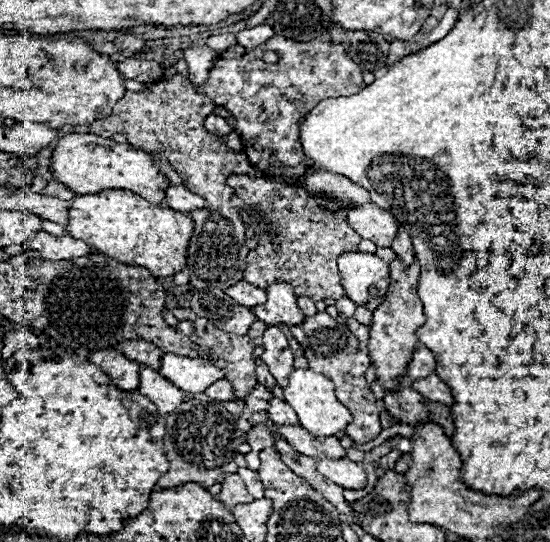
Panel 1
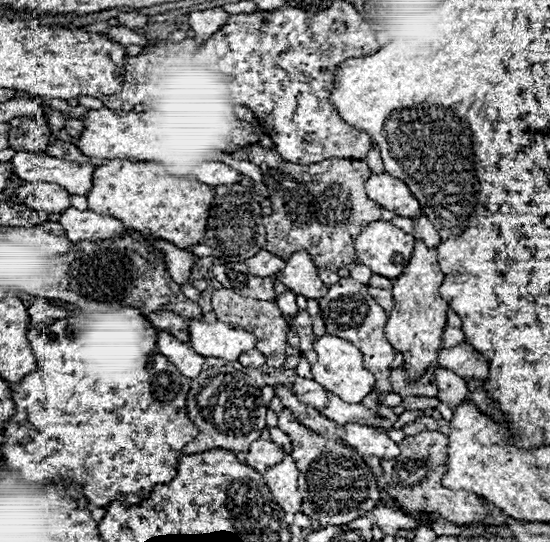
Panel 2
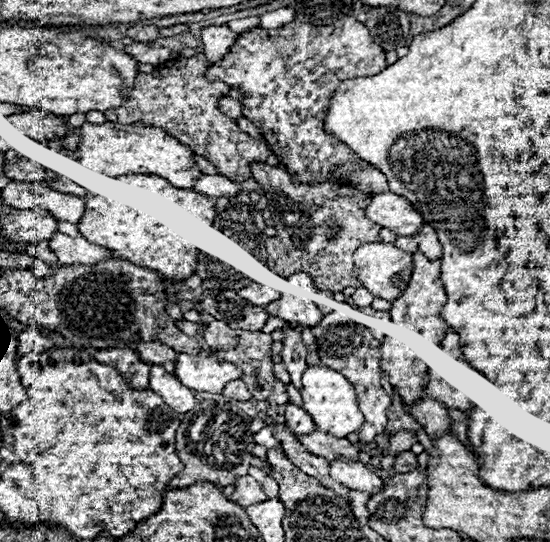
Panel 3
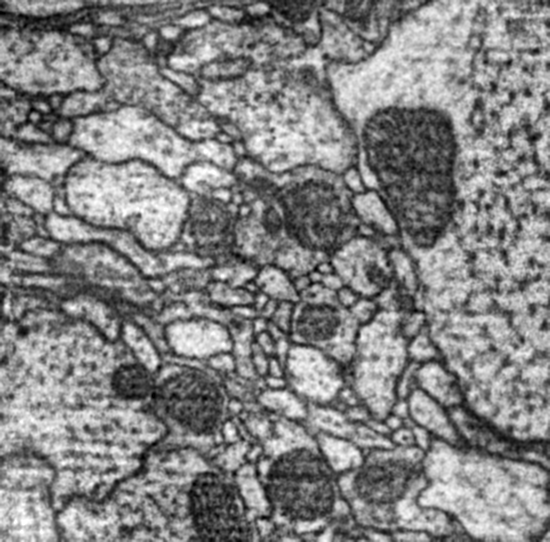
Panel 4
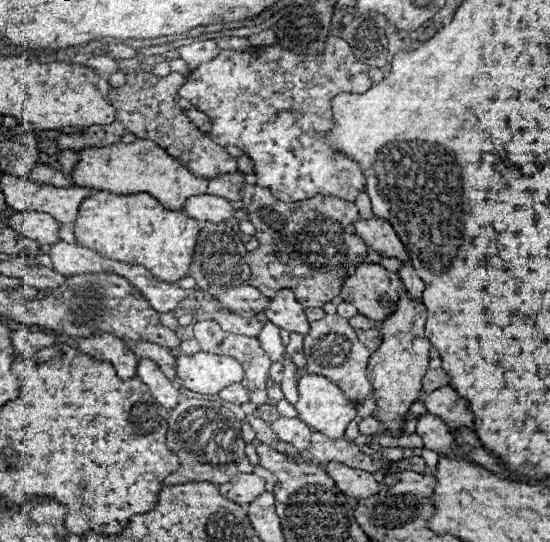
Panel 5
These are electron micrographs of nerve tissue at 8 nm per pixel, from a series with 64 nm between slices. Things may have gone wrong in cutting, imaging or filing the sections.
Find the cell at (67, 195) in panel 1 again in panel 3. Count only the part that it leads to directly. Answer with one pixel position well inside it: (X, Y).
(64, 183)

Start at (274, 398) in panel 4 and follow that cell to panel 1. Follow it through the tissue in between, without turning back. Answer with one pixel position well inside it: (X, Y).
(280, 413)

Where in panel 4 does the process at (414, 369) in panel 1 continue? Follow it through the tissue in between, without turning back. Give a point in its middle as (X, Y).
(421, 350)

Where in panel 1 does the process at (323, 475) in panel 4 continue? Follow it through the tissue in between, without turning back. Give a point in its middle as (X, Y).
(303, 522)

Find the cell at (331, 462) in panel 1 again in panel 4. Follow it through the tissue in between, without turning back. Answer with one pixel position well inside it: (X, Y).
(344, 456)

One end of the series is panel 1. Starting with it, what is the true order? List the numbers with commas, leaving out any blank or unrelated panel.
1, 3, 2, 5, 4

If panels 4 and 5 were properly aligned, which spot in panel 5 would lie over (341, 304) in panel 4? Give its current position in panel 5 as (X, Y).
(355, 334)

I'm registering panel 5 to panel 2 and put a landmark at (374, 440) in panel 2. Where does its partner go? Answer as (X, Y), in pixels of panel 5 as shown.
(352, 477)

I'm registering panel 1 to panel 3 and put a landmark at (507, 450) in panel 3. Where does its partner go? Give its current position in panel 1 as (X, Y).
(497, 450)

